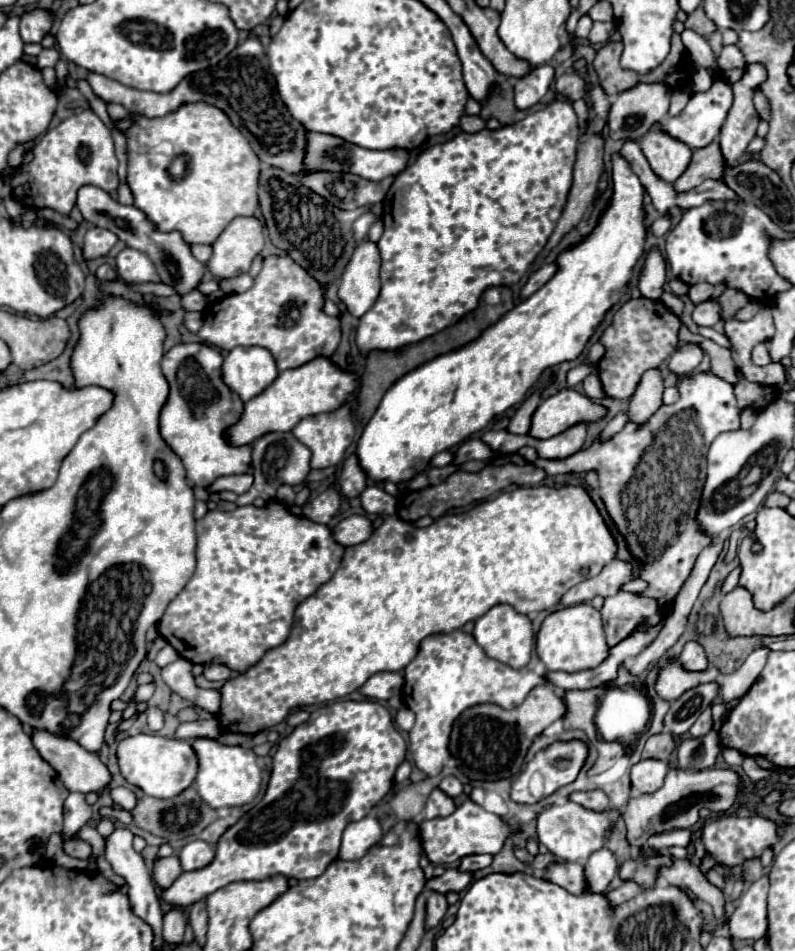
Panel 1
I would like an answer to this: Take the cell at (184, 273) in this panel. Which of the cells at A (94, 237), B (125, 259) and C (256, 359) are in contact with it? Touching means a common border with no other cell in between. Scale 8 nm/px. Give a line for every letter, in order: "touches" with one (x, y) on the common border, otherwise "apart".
A: touches (108, 230)
B: touches (148, 258)
C: apart

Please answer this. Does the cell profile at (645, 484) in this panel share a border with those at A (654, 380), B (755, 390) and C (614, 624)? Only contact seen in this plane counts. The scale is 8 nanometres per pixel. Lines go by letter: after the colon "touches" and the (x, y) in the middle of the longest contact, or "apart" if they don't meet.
A: touches (648, 419)
B: touches (735, 398)
C: touches (656, 603)

